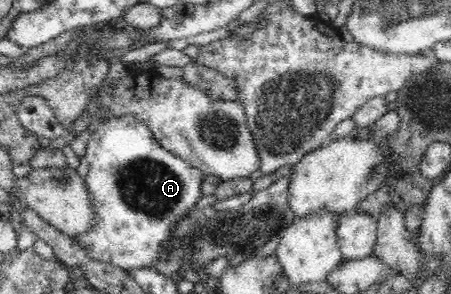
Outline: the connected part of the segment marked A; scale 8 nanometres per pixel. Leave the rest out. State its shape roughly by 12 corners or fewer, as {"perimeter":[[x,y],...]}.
{"perimeter":[[131,115],[86,145],[93,260],[151,268],[206,174]]}

